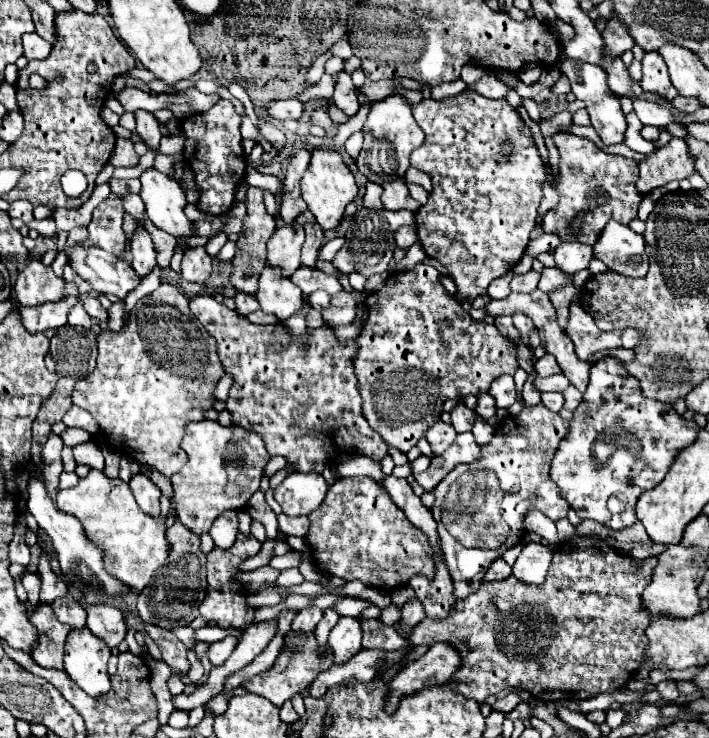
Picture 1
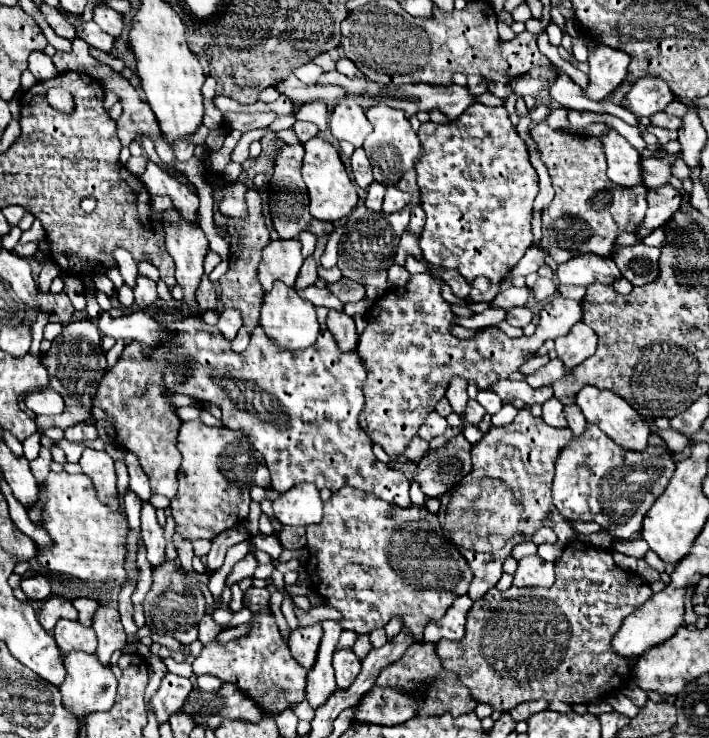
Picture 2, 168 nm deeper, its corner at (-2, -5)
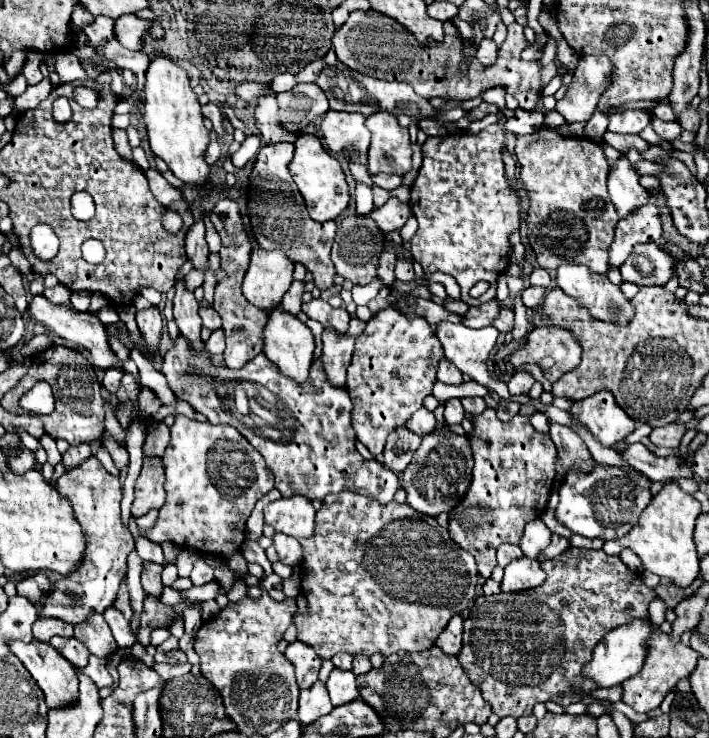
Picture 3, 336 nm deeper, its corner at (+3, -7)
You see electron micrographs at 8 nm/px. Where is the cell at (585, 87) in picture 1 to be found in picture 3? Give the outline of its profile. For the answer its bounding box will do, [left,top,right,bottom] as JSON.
[607,157,649,219]

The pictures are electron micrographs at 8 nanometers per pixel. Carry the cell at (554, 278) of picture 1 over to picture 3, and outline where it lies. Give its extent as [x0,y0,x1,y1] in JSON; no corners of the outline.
[521,285,545,309]

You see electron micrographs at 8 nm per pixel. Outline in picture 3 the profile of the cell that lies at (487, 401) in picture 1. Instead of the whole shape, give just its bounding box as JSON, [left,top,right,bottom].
[445,399,465,425]

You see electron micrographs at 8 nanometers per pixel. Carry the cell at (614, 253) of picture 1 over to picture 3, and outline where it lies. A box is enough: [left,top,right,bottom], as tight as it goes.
[621,243,673,287]

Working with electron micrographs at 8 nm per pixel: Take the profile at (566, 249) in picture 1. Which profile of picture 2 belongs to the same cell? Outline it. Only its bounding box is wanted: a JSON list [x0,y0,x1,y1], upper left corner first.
[556,253,620,285]

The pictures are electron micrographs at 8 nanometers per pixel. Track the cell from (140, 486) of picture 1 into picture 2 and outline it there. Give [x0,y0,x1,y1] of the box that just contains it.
[140,501,164,565]

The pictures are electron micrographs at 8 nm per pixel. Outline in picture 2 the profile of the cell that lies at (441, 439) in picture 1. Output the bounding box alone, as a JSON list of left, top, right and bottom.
[418,413,448,441]

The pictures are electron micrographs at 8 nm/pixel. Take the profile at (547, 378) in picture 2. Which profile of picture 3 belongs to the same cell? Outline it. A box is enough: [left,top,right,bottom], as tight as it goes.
[507,371,535,395]

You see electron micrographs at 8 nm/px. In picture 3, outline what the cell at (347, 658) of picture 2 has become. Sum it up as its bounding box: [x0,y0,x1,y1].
[325,669,359,707]

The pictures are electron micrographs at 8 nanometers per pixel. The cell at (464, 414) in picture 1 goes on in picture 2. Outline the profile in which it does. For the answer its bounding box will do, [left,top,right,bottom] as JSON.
[446,377,468,417]

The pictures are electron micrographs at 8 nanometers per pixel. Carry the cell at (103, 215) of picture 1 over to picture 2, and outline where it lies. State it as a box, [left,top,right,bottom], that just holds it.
[114,249,138,287]

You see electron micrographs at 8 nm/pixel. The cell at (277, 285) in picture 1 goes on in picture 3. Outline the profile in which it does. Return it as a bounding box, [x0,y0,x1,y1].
[265,307,315,383]

